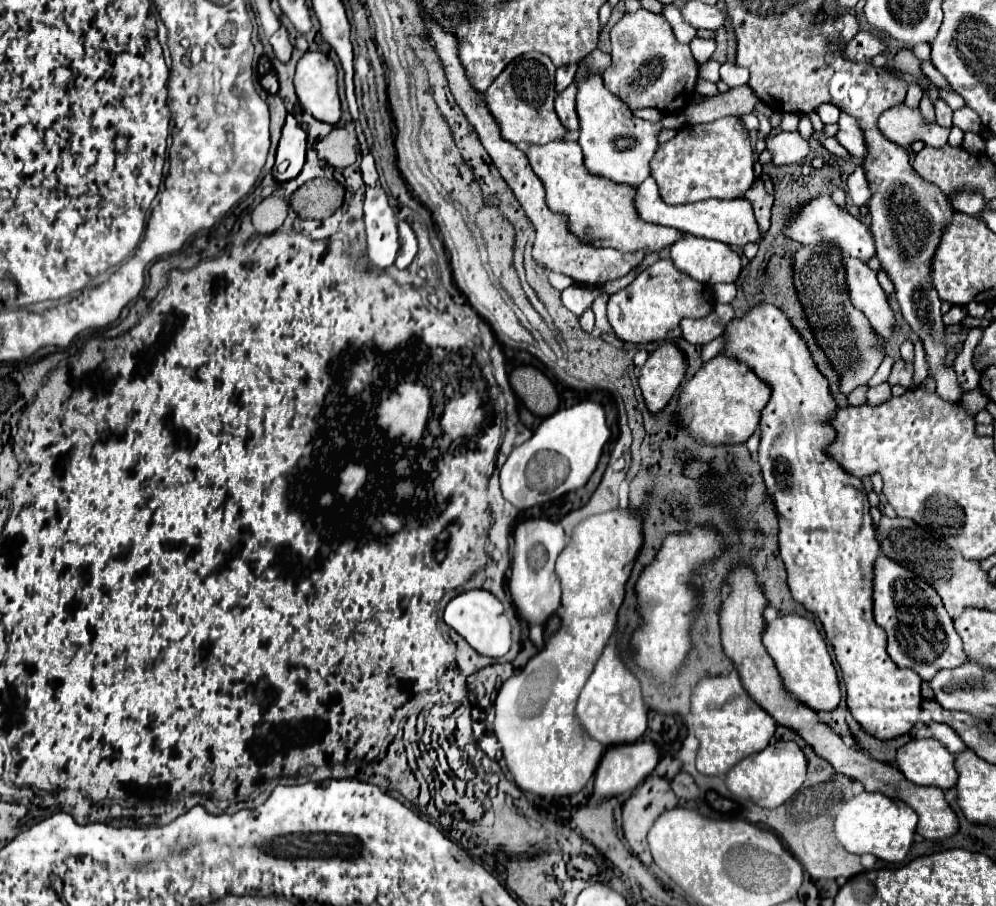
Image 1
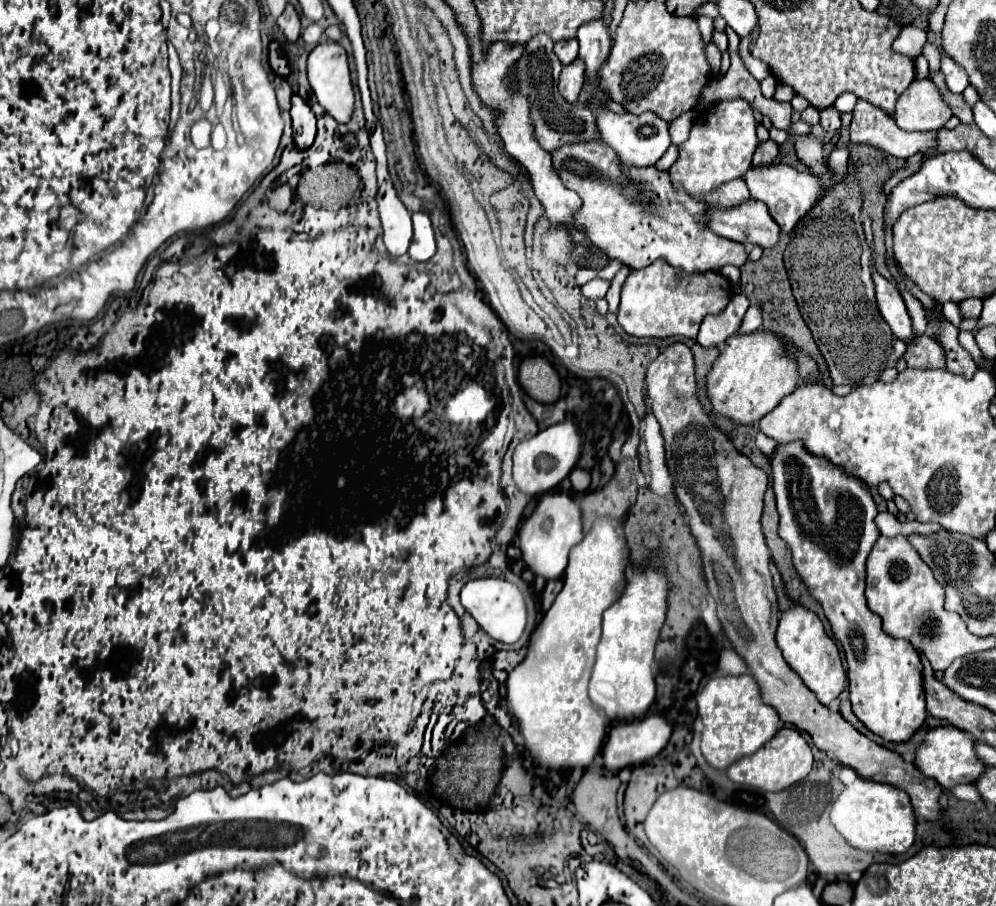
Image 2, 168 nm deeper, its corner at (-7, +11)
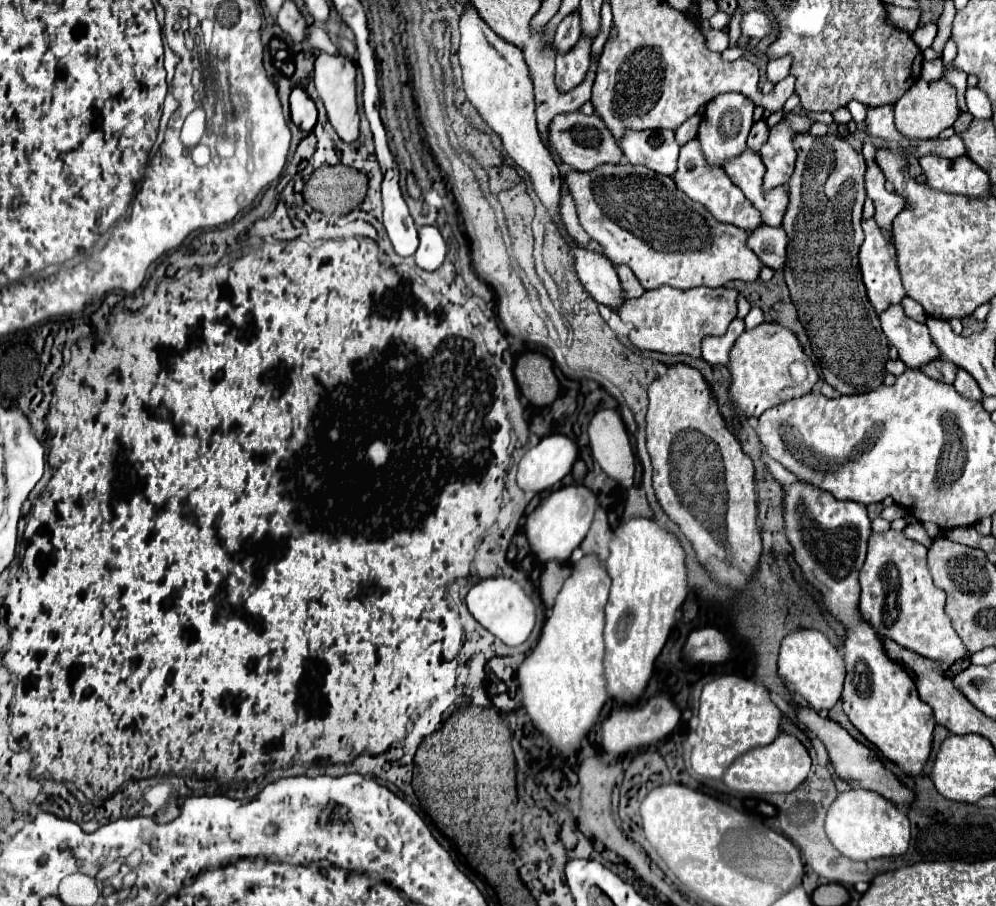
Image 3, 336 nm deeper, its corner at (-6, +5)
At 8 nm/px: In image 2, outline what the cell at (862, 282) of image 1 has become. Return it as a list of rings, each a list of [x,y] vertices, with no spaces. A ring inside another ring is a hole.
[[[872,271],[872,281],[876,287],[876,301],[878,301],[880,315],[890,325],[892,333],[898,339],[910,341],[914,337],[914,333],[912,333],[910,315],[906,311],[906,305],[904,305],[900,291],[888,279],[884,279],[878,271]]]

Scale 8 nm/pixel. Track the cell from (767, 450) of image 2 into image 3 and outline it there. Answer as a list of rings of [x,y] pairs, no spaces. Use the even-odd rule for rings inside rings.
[[[763,455],[763,463],[767,465],[767,469],[769,469],[769,473],[781,483],[781,485],[785,485],[785,489],[789,487],[789,485],[793,485],[795,481],[799,481],[791,471],[787,471],[781,463],[777,463],[775,459],[771,459],[771,457],[767,457],[767,455]]]

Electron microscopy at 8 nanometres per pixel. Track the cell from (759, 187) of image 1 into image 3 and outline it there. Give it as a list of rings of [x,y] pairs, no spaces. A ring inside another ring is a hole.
[[[761,119],[761,121],[755,121],[753,123],[753,127],[751,127],[751,135],[747,137],[747,147],[751,149],[751,151],[759,151],[761,149],[761,145],[767,141],[767,137],[769,137],[769,127],[767,127],[767,121],[765,119]]]

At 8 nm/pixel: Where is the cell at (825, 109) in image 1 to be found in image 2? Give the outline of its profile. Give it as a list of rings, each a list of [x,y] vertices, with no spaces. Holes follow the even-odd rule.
[[[842,93],[842,95],[834,101],[834,107],[836,107],[840,113],[852,113],[854,103],[856,103],[856,97],[854,97],[852,93]]]

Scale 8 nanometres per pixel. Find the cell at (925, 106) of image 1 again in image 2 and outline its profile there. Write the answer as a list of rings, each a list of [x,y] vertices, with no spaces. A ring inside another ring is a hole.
[[[926,43],[926,47],[924,47],[924,51],[922,51],[922,55],[928,59],[928,63],[930,63],[930,79],[940,71],[940,59],[942,59],[942,53],[940,53],[940,49],[938,47],[934,47],[934,45],[930,45],[930,43]]]

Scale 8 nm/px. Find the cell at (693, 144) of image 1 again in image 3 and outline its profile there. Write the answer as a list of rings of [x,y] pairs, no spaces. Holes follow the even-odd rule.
[[[721,93],[715,99],[711,99],[711,103],[707,103],[697,139],[701,141],[701,149],[711,165],[721,165],[723,161],[733,159],[743,149],[747,149],[745,141],[753,125],[753,109],[755,109],[753,101],[739,93]]]

